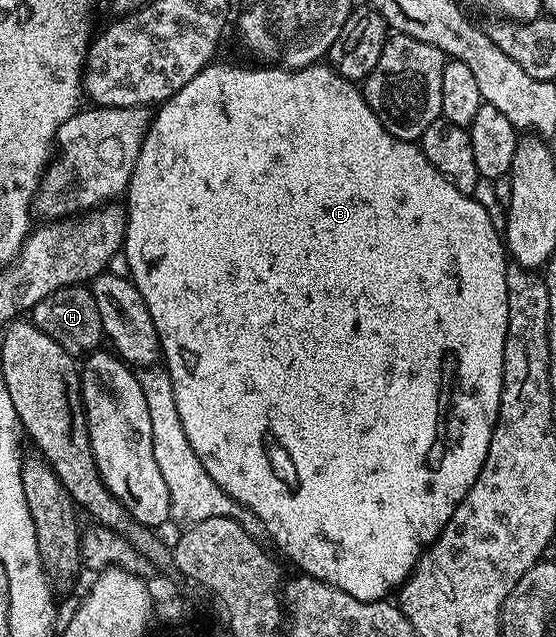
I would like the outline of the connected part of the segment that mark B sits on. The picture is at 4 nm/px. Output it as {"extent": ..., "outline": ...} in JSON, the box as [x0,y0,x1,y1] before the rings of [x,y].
{"extent":[121,61,509,602],"outline":[[[212,61],[210,66],[197,72],[197,76],[193,76],[193,80],[185,84],[185,88],[181,88],[154,111],[151,125],[143,137],[137,164],[131,173],[131,183],[125,191],[127,235],[123,237],[121,254],[122,257],[127,257],[127,266],[131,269],[129,277],[141,292],[149,308],[149,316],[153,316],[153,328],[157,328],[159,333],[161,358],[168,376],[171,377],[173,396],[177,400],[177,416],[181,416],[181,428],[185,428],[185,436],[189,436],[189,444],[193,444],[193,452],[197,452],[197,460],[201,460],[205,472],[209,472],[209,476],[217,480],[219,487],[230,498],[237,500],[259,517],[261,524],[265,524],[267,529],[267,538],[275,541],[274,549],[284,559],[287,557],[293,565],[300,566],[303,569],[300,571],[306,577],[321,580],[325,584],[337,587],[341,592],[349,592],[349,596],[362,602],[377,602],[386,599],[390,595],[387,594],[390,590],[391,593],[398,591],[411,577],[419,557],[437,540],[445,524],[449,524],[457,504],[465,500],[469,488],[473,488],[485,464],[485,456],[489,452],[489,444],[495,431],[495,421],[499,418],[503,391],[503,357],[509,324],[509,255],[500,231],[493,224],[493,220],[489,220],[489,212],[485,212],[485,208],[477,204],[474,196],[457,192],[457,188],[453,188],[453,184],[449,184],[449,180],[445,180],[445,176],[441,176],[441,172],[437,172],[437,168],[429,164],[429,160],[415,142],[406,142],[388,132],[381,124],[381,120],[377,120],[373,108],[369,108],[362,89],[348,78],[342,78],[331,65],[316,64],[303,66],[300,70],[289,70],[278,64],[230,66],[227,62],[219,61]]]}

